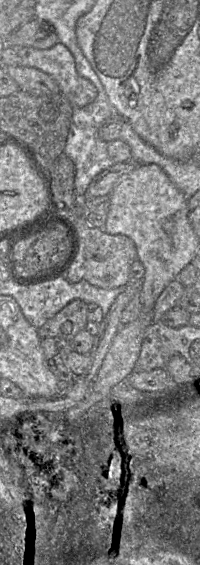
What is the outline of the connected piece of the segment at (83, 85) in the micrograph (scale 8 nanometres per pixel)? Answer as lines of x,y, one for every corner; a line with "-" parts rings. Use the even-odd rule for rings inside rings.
58,42
49,49
22,47
17,48
17,53
22,66
34,67
50,75
73,109
95,100
96,87
77,73
74,56
65,45

